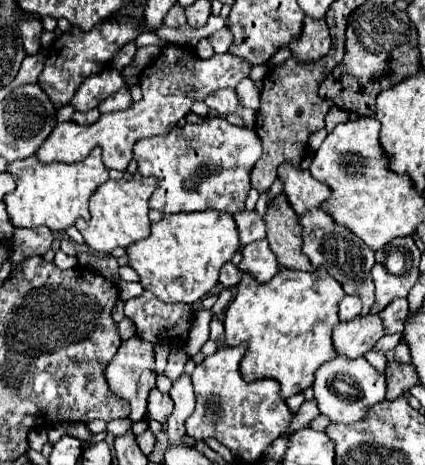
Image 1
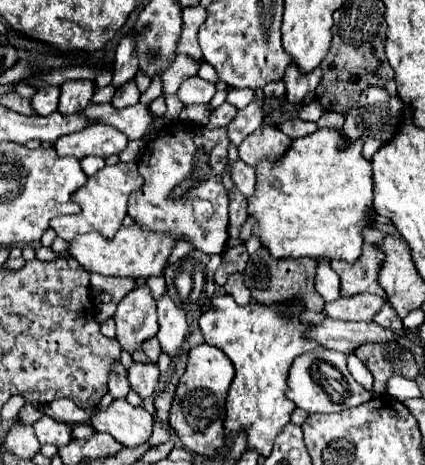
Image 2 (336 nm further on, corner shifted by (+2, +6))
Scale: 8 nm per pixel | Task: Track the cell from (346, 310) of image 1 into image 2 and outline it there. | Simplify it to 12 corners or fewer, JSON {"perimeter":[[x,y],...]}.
{"perimeter":[[318,261],[314,287],[324,301],[340,297],[340,277]]}

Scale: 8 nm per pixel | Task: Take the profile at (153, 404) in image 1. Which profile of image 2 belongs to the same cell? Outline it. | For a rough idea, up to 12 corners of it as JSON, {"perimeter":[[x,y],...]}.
{"perimeter":[[132,363],[130,387],[152,397],[158,385],[158,365]]}

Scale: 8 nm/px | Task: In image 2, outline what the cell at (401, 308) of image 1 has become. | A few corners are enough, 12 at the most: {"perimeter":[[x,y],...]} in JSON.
{"perimeter":[[388,303],[372,321],[404,337],[402,319]]}

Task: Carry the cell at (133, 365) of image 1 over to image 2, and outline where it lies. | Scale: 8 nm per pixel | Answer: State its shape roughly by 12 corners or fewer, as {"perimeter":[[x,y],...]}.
{"perimeter":[[148,287],[132,289],[114,313],[116,339],[132,353],[158,333]]}

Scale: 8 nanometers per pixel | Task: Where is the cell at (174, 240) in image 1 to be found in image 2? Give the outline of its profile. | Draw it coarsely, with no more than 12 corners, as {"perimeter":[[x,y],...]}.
{"perimeter":[[130,225],[84,233],[66,251],[88,273],[164,273],[176,239]]}

